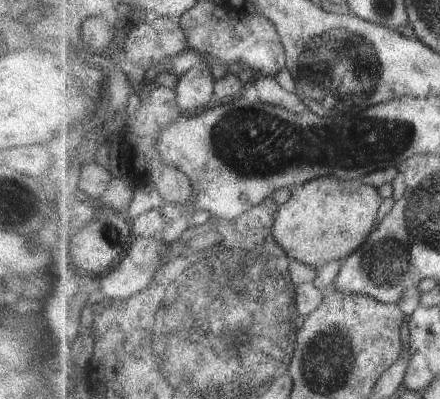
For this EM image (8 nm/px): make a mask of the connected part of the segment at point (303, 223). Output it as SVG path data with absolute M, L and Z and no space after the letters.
M336 175L320 177L292 189L291 199L281 205L276 216L273 233L292 260L317 269L332 261L345 262L362 248L376 230L380 206L385 199L378 187L361 179L344 180Z

